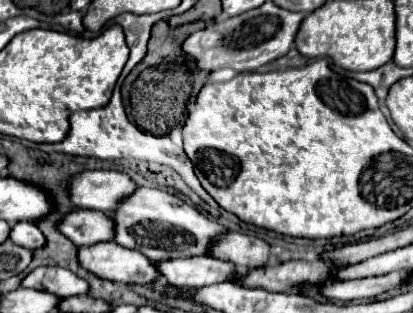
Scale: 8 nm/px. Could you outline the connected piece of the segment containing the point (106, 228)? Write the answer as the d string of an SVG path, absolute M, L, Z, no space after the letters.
M75 210L67 214L59 230L67 234L77 246L93 246L97 242L115 240L115 222L109 214L99 214L95 210Z

